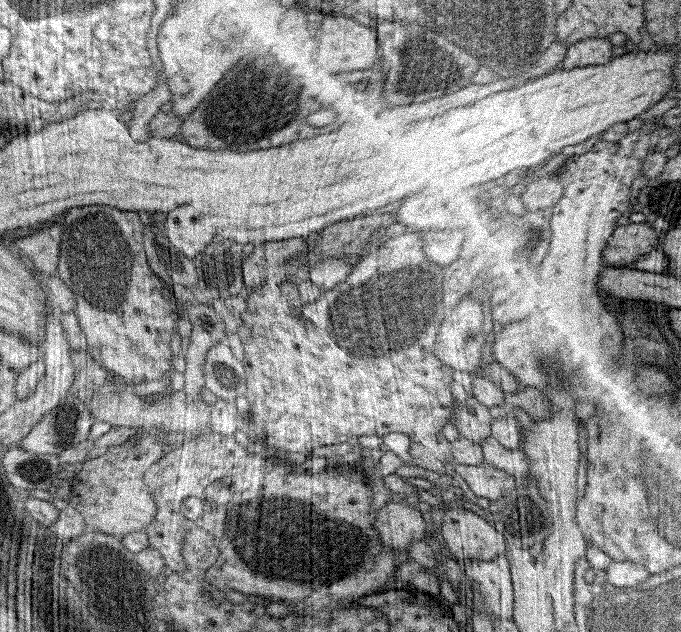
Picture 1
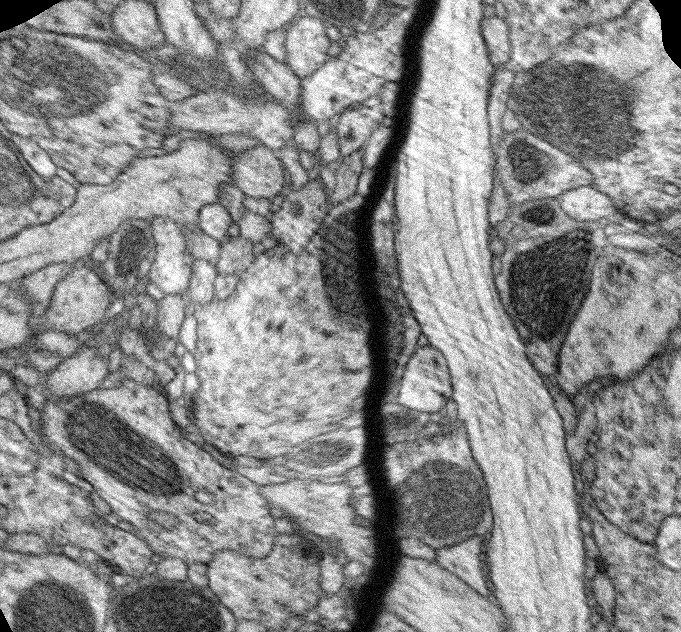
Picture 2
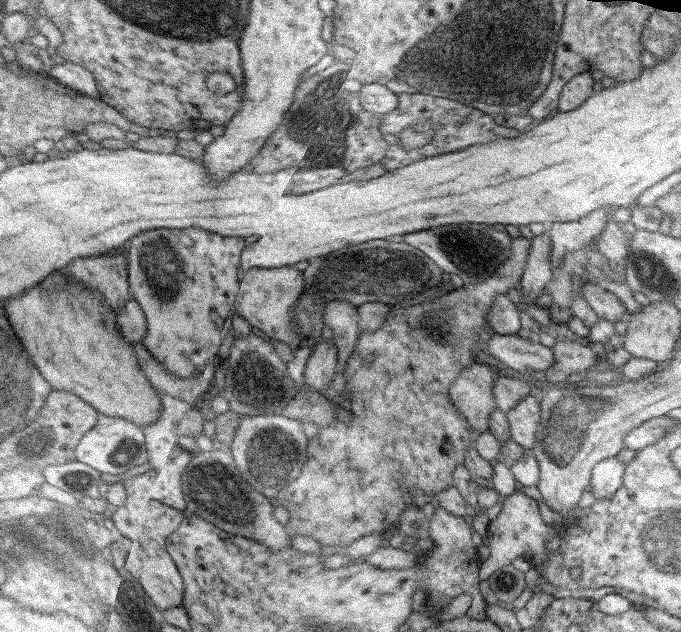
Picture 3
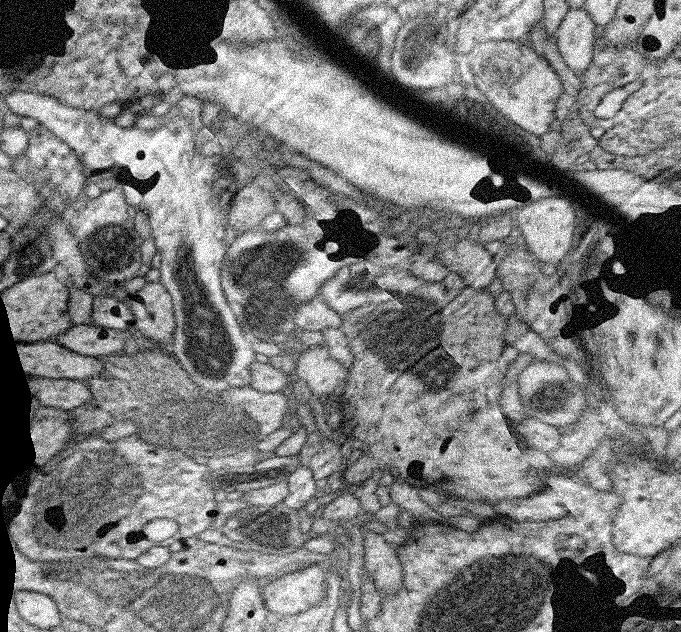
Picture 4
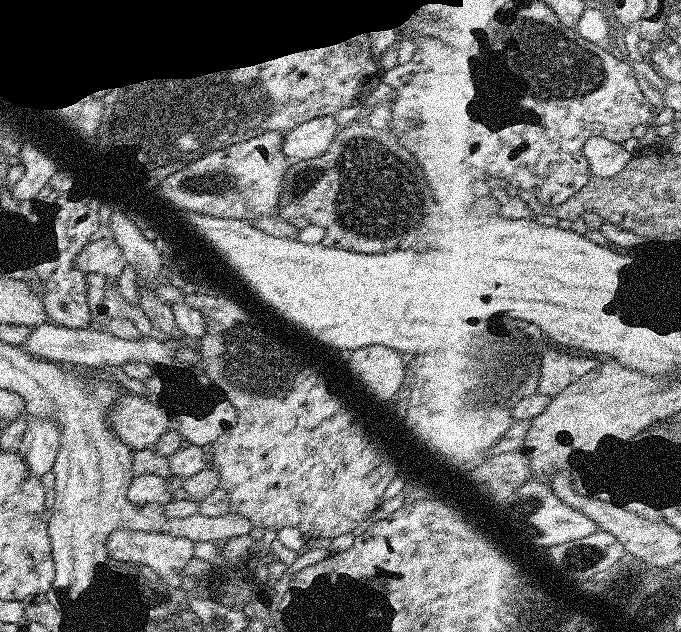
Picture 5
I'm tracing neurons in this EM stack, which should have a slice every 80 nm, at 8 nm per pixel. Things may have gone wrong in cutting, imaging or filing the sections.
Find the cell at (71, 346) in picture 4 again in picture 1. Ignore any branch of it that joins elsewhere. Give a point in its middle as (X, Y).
(661, 289)

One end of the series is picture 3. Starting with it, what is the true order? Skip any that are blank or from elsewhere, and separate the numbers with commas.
3, 5, 2, 1, 4

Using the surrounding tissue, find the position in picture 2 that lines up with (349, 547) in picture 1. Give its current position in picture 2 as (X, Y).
(88, 414)

